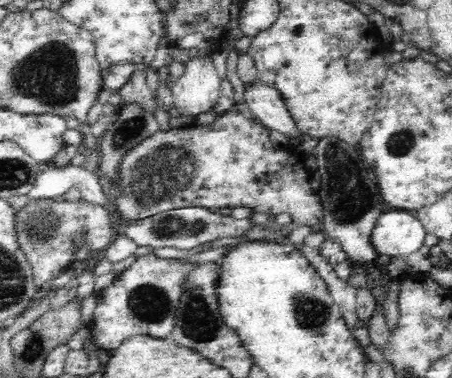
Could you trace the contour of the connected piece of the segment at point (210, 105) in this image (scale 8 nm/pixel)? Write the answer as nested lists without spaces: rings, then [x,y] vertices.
[[[212,54],[184,61],[182,75],[170,87],[175,109],[194,119],[203,111],[213,110],[221,96],[220,82]]]

